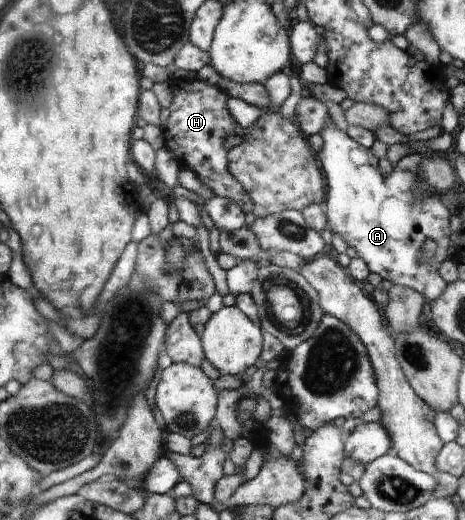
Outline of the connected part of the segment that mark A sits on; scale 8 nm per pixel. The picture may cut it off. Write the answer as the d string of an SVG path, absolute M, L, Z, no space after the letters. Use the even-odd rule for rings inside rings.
M331 118L330 124L319 134L323 137L323 148L319 152L320 161L328 182L328 201L324 208L327 228L339 234L348 246L355 248L357 256L365 261L370 272L376 272L393 285L420 292L429 300L429 304L441 297L447 286L439 270L443 266L443 260L447 258L449 248L449 210L443 206L441 198L435 192L417 192L417 184L423 184L418 177L423 155L413 152L397 162L389 176L381 176L377 158L371 154L371 149L363 148L363 145L356 143L350 135L341 132ZM427 239L437 241L435 258L429 264L419 262L423 243Z

